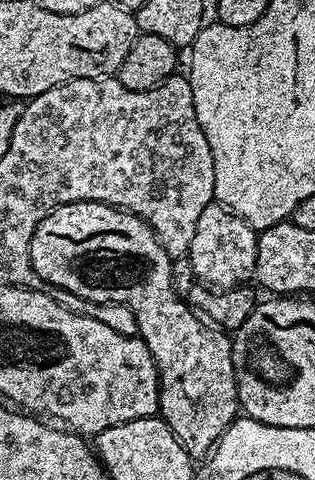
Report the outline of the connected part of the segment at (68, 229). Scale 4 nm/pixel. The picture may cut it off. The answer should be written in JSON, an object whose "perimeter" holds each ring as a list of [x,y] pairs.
{"perimeter":[[[66,203],[60,207],[55,207],[48,215],[44,217],[37,225],[37,229],[31,238],[31,264],[37,273],[37,277],[44,284],[52,283],[55,289],[59,291],[68,291],[82,299],[88,299],[94,303],[123,303],[133,313],[137,321],[139,338],[143,340],[144,345],[149,349],[153,361],[159,370],[159,409],[158,414],[169,426],[171,431],[177,436],[179,442],[187,448],[188,451],[196,456],[206,456],[215,450],[215,444],[225,433],[225,429],[230,423],[235,422],[240,414],[239,394],[235,384],[235,370],[233,369],[233,357],[231,356],[231,335],[226,330],[218,326],[210,325],[206,327],[197,316],[194,315],[192,308],[178,295],[171,284],[171,265],[173,260],[165,253],[165,249],[157,241],[151,226],[139,215],[134,215],[121,207],[110,207],[108,203]]]}

